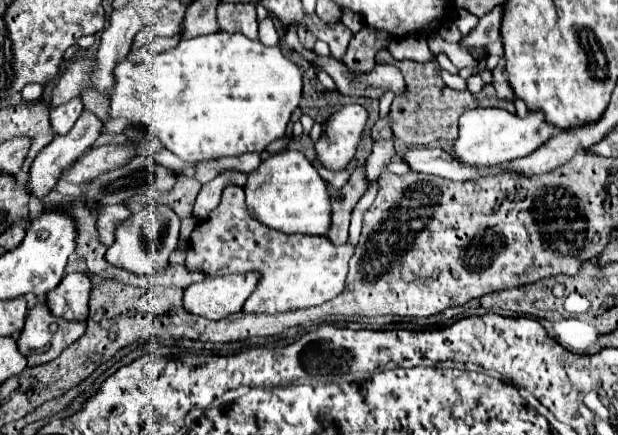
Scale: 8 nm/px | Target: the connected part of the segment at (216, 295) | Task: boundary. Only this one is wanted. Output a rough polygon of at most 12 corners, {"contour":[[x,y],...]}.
{"contour":[[218,276],[184,290],[184,310],[222,320],[242,310],[258,276]]}

